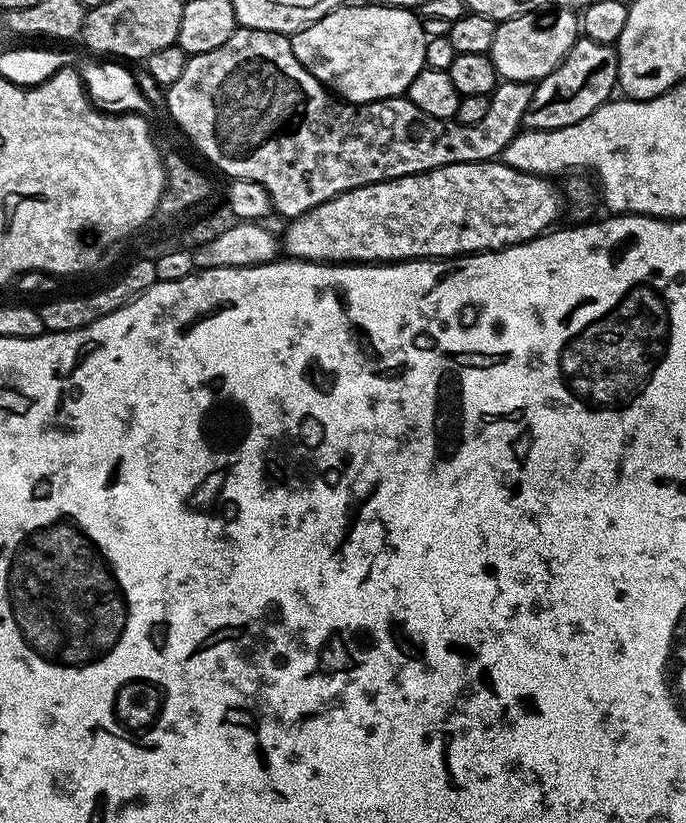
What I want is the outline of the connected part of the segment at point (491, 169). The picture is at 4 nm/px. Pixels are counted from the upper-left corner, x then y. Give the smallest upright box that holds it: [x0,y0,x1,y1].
[282,162,562,264]

